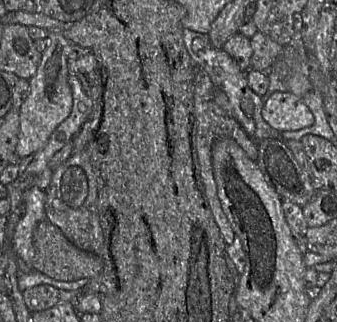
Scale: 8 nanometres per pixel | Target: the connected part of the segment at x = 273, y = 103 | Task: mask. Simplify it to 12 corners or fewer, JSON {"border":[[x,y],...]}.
{"border":[[273,93],[262,117],[280,133],[314,124],[303,98]]}

